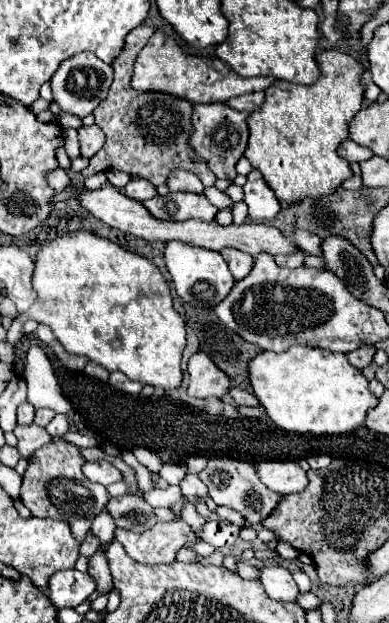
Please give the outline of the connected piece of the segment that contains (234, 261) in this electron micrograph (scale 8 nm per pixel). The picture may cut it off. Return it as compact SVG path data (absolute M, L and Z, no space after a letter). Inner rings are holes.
M223 248L221 256L225 258L225 262L227 262L227 266L229 266L229 270L231 270L235 280L245 278L251 272L253 262L255 262L253 256L247 256L245 252L239 252L235 248Z

